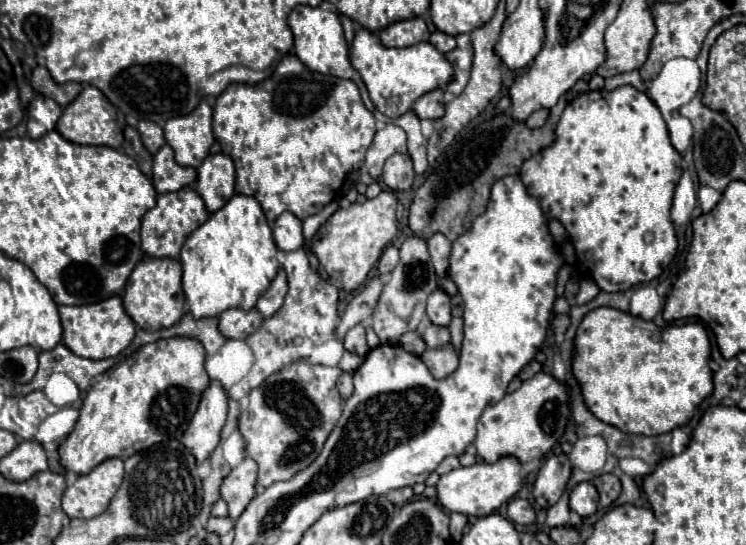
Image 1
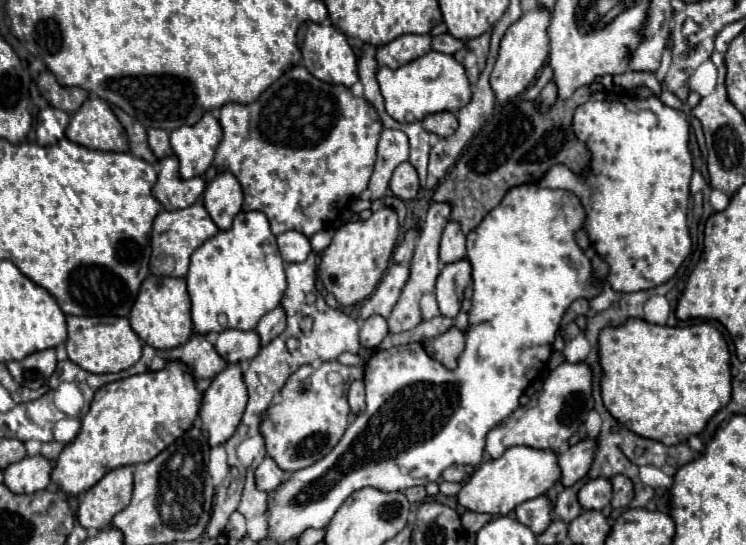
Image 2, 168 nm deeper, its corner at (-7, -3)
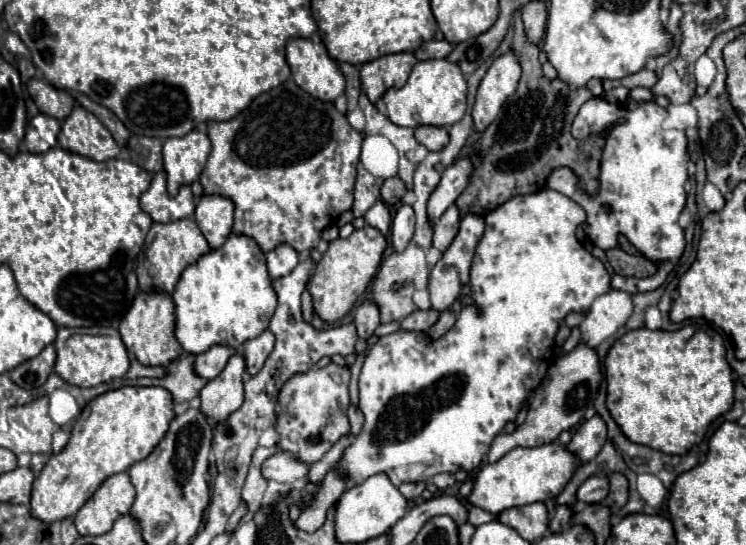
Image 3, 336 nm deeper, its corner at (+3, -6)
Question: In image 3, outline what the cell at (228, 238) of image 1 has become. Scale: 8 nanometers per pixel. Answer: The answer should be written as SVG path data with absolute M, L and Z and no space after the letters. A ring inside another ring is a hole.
M232 232L220 248L190 264L172 292L176 304L176 338L184 352L200 354L216 344L230 344L238 352L242 342L268 328L276 310L276 292L266 268L266 254L246 234Z

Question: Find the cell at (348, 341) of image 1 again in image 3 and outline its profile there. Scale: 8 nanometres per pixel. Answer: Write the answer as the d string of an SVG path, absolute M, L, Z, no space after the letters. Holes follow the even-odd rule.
M366 300L364 304L360 304L356 308L356 312L354 312L354 324L356 324L360 340L370 338L374 334L376 326L380 324L380 316L378 316L376 304L372 304L370 300Z

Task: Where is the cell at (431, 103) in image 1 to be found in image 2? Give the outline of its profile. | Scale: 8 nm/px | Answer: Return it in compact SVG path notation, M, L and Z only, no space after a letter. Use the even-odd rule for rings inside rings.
M450 111L428 115L428 117L422 121L422 125L424 125L424 129L426 129L428 133L436 133L438 137L452 135L452 133L458 129L456 115L454 115L454 113L450 113Z

